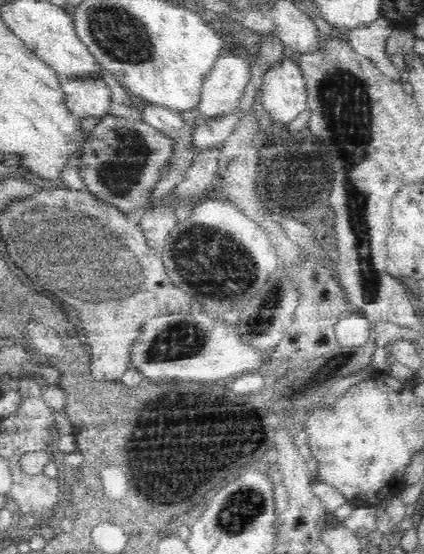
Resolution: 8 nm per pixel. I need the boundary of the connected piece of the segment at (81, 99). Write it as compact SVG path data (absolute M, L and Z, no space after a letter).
M66 78L59 82L65 109L81 118L101 118L108 114L111 89L101 79Z

